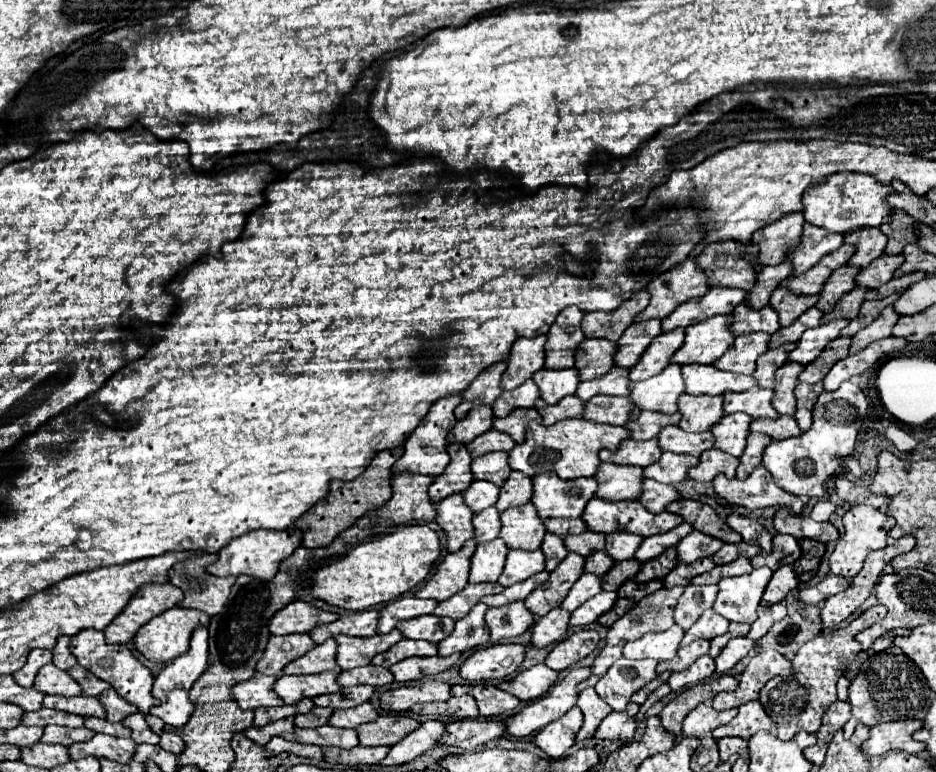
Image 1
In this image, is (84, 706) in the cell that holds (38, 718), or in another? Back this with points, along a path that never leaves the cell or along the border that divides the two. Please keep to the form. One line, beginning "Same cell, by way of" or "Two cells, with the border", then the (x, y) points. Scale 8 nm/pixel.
Two cells, with the border (42, 708), (57, 709), (58, 711), (64, 711), (64, 713), (73, 713), (74, 715), (80, 715), (80, 717), (84, 718)

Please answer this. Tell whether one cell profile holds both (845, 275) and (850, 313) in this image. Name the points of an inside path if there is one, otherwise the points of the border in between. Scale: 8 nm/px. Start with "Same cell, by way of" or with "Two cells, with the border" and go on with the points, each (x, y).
Two cells, with the border (834, 313), (836, 303), (839, 302), (839, 300), (843, 298), (845, 294), (852, 292), (854, 290), (854, 287), (857, 286)

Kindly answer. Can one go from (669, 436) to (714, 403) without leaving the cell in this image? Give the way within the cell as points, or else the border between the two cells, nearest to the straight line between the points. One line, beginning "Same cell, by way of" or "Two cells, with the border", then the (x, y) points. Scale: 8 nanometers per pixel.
Two cells, with the border (678, 425), (684, 431), (692, 433), (701, 433), (710, 430)

